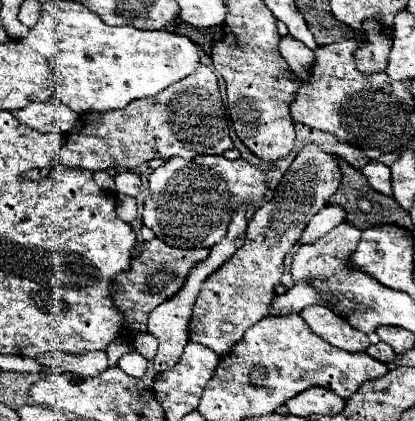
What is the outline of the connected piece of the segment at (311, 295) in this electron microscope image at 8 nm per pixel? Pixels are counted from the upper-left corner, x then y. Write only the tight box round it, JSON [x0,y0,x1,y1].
[268,284,326,316]

